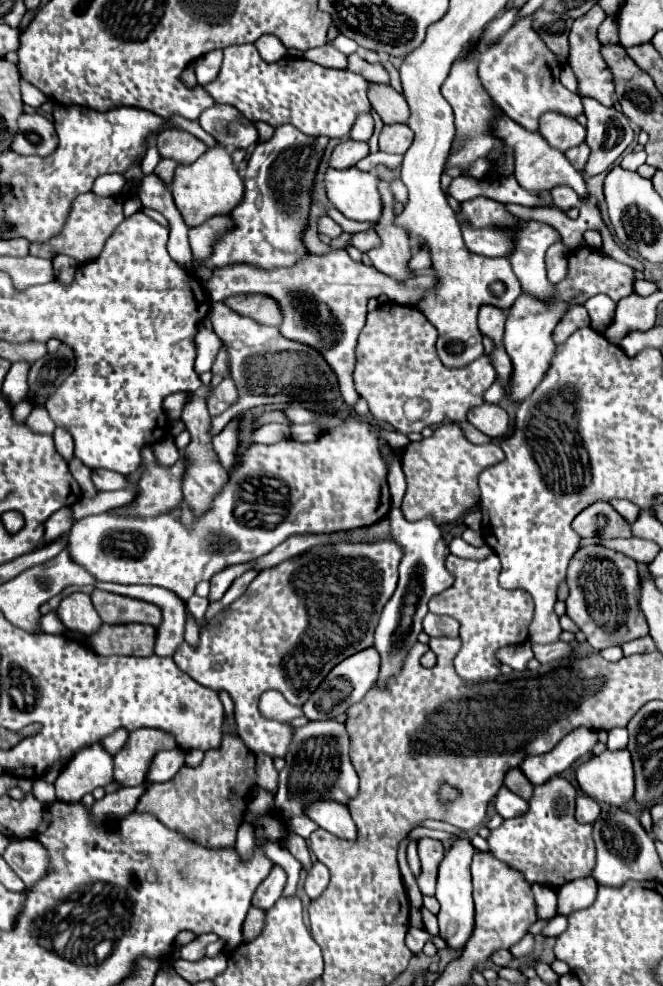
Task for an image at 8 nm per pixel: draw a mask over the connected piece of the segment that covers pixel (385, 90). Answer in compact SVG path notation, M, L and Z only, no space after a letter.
M370 83L368 85L368 99L372 109L378 111L382 121L386 125L390 123L406 123L410 117L410 109L406 99L394 91L390 85L380 85L380 83Z

